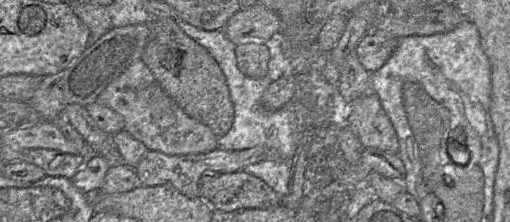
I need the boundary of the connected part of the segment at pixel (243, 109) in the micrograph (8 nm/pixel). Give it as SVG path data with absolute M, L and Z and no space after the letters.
M177 20L182 31L199 45L207 50L222 70L230 98L234 105L234 121L230 130L217 139L218 148L227 151L251 149L263 146L271 151L271 160L247 166L243 171L262 179L280 197L289 192L291 177L290 161L293 159L298 147L298 123L292 103L274 111L266 111L261 106L264 91L274 81L283 76L292 76L292 64L281 47L279 38L266 42L271 45L271 58L268 73L262 78L250 78L244 75L237 66L235 48L223 30L205 31L183 20Z

